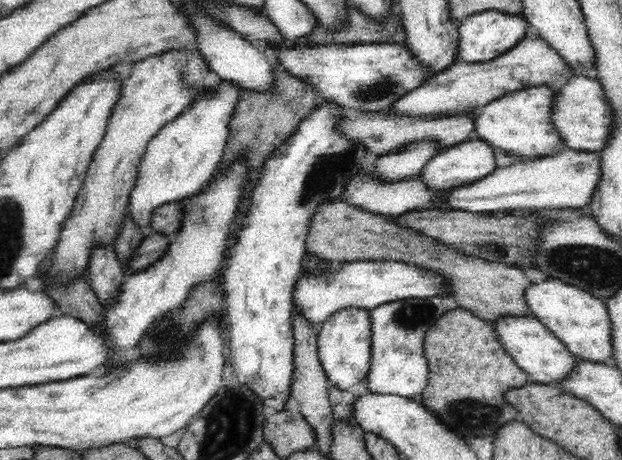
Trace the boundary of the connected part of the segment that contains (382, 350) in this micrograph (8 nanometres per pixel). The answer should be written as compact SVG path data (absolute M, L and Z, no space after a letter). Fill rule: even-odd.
M448 297L405 298L396 302L386 302L369 312L371 324L371 361L369 373L362 388L378 394L398 394L404 398L416 398L428 384L429 366L423 349L426 331L448 310L455 308L455 300Z

